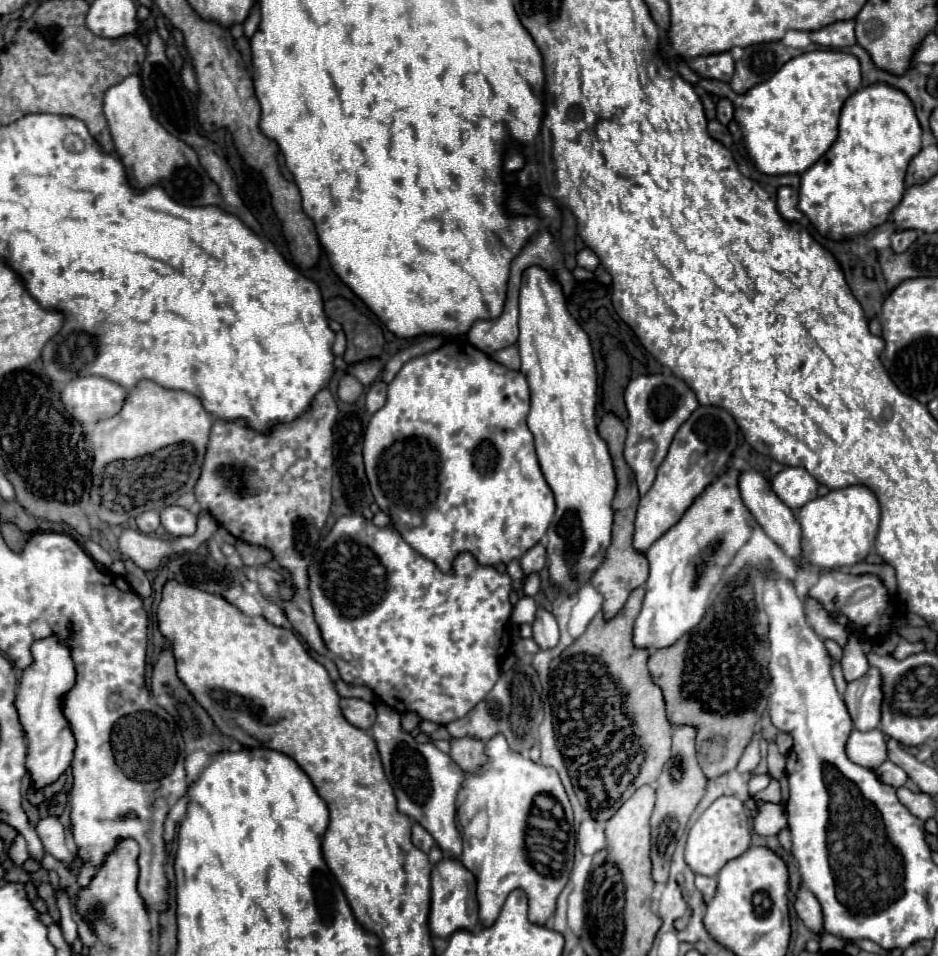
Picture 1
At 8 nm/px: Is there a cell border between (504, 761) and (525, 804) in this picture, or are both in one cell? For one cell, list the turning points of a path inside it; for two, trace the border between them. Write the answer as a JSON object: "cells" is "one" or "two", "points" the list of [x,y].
{"cells":"one","points":[[510,785]]}

